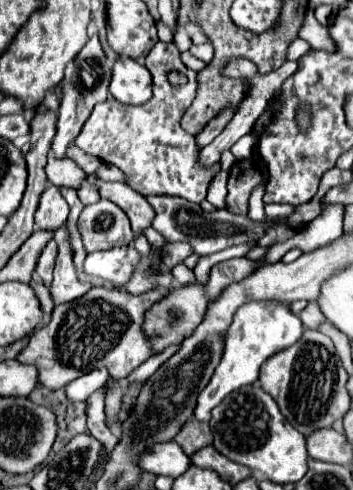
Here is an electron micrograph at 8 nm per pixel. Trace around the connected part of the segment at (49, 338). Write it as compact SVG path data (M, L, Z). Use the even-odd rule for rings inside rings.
M93 286L79 300L55 306L51 320L29 336L27 348L19 352L17 360L33 364L39 370L39 382L45 388L57 390L79 378L87 370L105 366L113 378L131 374L141 362L151 356L151 346L141 332L145 310L163 298L163 290L149 290L143 294L129 294L125 290L109 290Z

